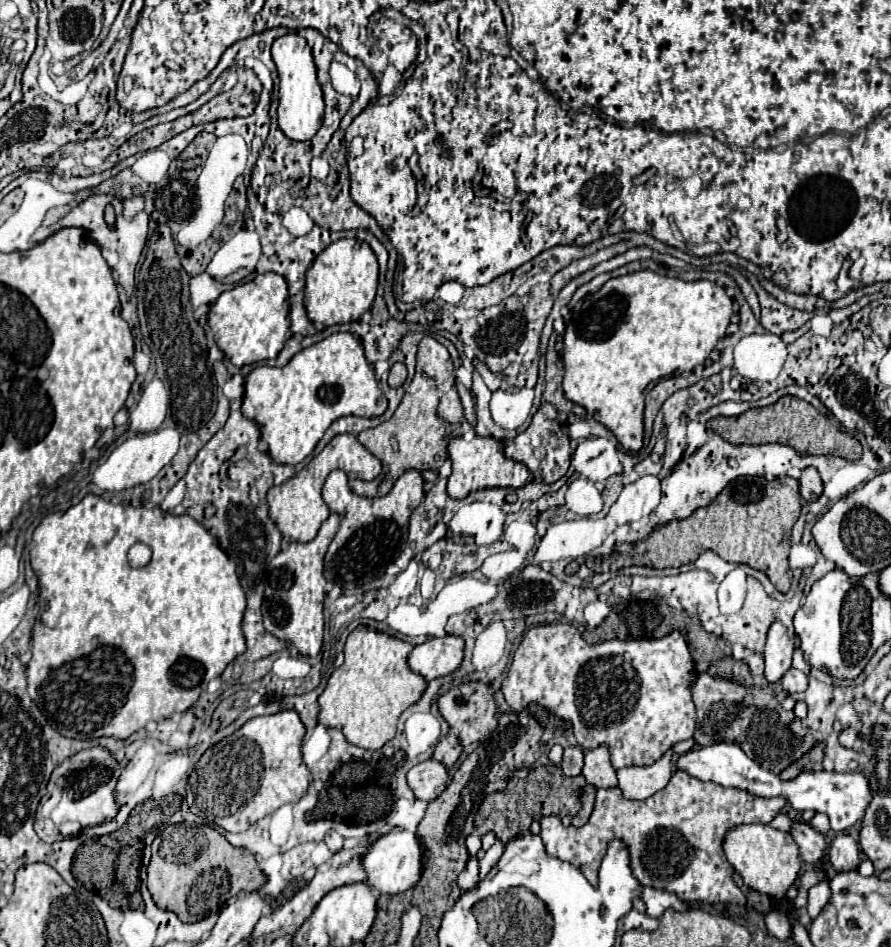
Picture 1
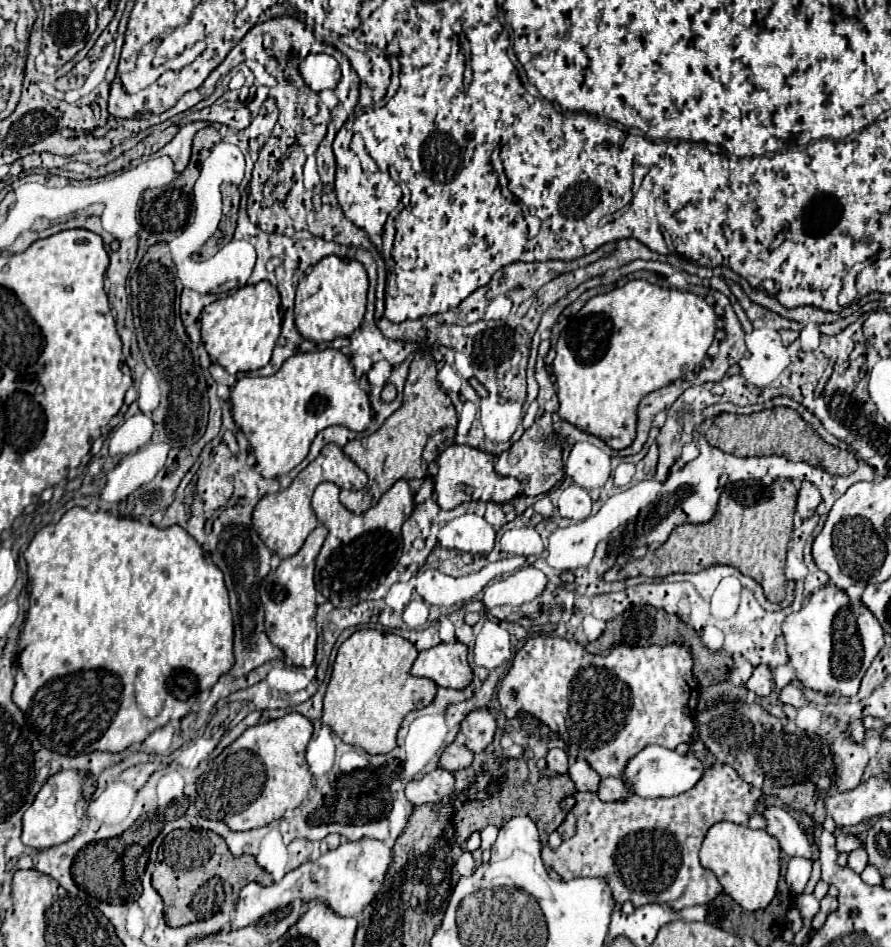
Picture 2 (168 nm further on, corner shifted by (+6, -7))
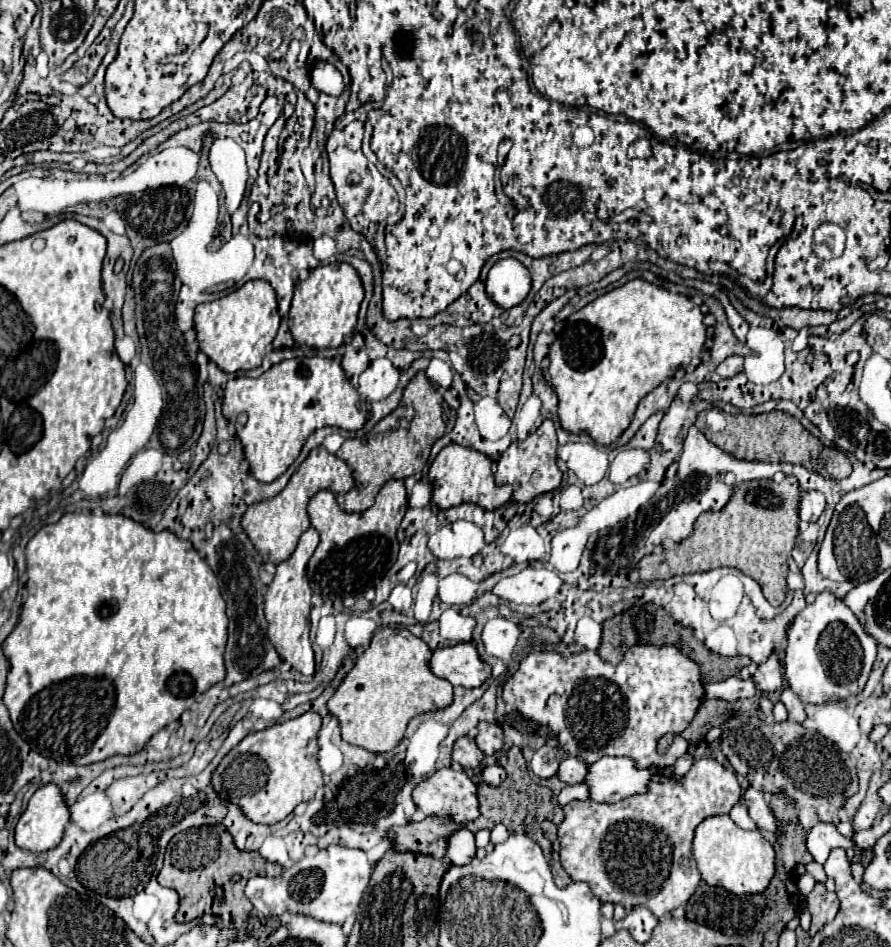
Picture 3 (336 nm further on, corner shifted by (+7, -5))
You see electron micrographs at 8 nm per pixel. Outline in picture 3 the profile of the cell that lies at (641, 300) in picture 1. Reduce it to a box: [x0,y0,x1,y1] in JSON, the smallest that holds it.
[550,280,706,444]

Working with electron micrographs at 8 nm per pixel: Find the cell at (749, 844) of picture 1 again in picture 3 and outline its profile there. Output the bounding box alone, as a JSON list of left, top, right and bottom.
[692,816,776,896]

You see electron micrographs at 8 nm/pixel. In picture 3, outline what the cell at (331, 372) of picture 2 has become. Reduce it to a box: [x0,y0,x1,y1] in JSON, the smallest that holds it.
[222,356,368,482]

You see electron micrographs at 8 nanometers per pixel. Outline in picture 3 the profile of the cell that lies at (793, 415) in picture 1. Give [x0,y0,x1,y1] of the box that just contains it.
[696,412,852,478]

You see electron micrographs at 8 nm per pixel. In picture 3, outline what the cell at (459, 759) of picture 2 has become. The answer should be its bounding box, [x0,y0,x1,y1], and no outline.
[452,736,484,768]

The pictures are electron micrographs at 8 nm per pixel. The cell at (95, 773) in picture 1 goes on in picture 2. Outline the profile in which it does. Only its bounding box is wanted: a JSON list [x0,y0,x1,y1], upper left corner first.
[21,770,95,850]

